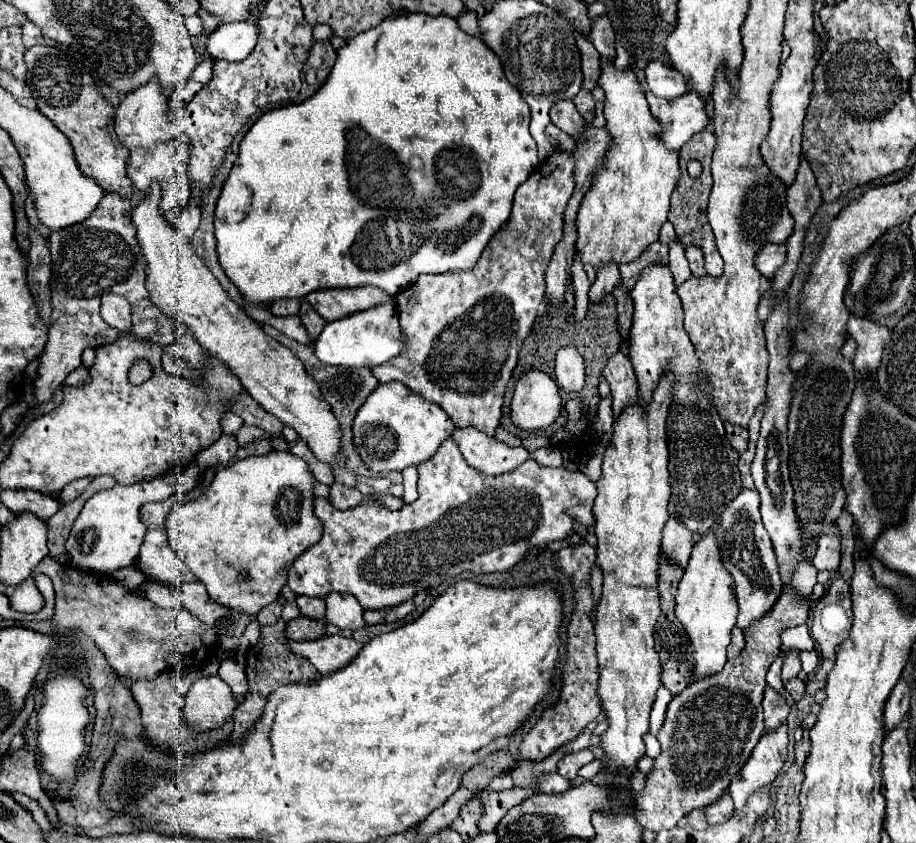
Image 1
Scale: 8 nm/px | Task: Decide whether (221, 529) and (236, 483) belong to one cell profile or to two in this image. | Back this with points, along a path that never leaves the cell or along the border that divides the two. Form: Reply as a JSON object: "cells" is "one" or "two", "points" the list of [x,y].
{"cells":"one","points":[[222,529]]}

